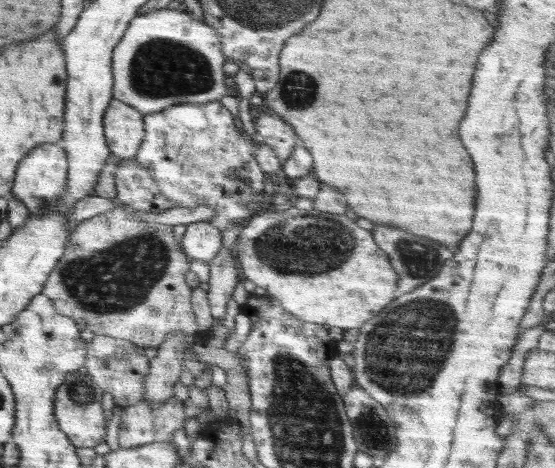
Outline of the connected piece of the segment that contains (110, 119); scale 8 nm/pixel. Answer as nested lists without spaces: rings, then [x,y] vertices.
[[[112,99],[104,111],[104,135],[107,146],[120,160],[132,159],[138,153],[145,134],[143,115],[122,103]]]

